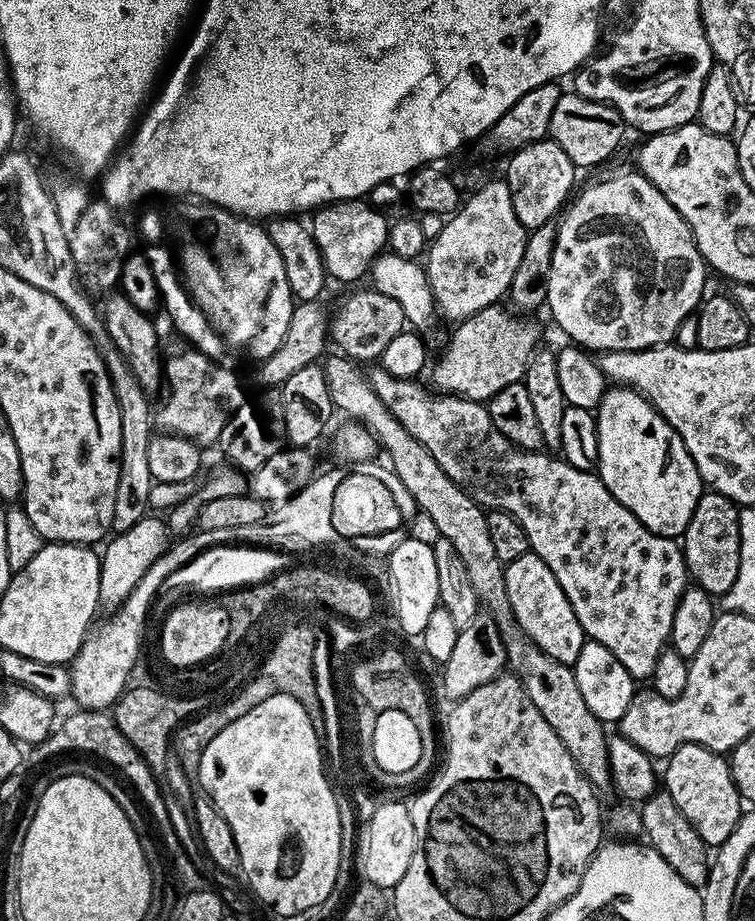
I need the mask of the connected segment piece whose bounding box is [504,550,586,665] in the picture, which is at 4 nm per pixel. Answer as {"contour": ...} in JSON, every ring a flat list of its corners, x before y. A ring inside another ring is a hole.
{"contour":[[531,550,521,551,514,562,504,569,506,594,510,594,510,606,516,615,516,623,526,635,550,658,563,664,575,665,586,639,582,626,558,582,554,570,542,562]]}

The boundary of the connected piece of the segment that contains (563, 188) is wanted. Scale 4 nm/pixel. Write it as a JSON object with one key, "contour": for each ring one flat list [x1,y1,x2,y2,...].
{"contour":[[545,138,517,149,507,160,506,179,518,222,522,223,525,231,531,232,542,224,553,221,577,187,578,169,570,162,570,158,566,158,566,150,562,150,562,146,558,146,550,138]]}

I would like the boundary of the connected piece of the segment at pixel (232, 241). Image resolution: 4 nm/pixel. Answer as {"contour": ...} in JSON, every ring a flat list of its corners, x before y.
{"contour":[[172,202,169,208,160,208,157,212,148,212,140,220,140,236,144,239,143,255,154,270,154,278,158,282,158,290,162,301,163,311,168,311,170,319,176,323,181,337,187,340,193,348,217,362,232,362,228,360,244,360,249,356,253,362,270,358,278,346,282,346,282,337,286,335,286,326,290,326,290,314,294,297,290,290,290,282,286,282,286,270,282,270,282,258,278,258,278,250,269,238,267,231,255,220,245,220,234,212,219,208,216,204,207,202]]}

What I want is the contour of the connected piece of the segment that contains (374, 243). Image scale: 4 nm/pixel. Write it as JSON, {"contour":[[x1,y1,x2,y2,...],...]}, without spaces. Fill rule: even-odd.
{"contour":[[367,199,358,200,338,200,334,204,323,205,311,213,310,227,312,237,322,254,322,262,329,277,334,281,341,280,344,284,352,284,355,280,360,280,369,275,372,263,376,257,381,255,388,248,388,226,389,217,384,217,379,212,379,207,373,206]]}

